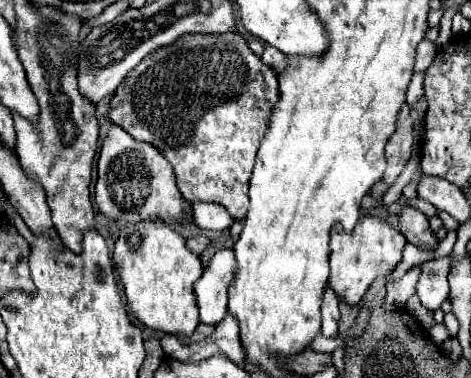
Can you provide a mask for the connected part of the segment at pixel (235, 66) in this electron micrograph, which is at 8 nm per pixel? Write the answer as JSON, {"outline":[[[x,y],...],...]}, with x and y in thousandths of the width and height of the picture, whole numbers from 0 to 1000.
{"outline":[[[393,90],[372,116],[325,132],[265,201],[231,270],[227,312],[287,370],[329,386],[359,423],[376,460],[376,492],[401,540],[456,534],[482,550],[490,577],[516,582],[541,407],[571,339],[571,307],[588,265],[584,185],[533,138],[512,90]]]}

